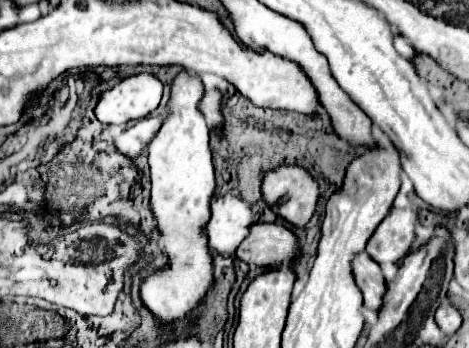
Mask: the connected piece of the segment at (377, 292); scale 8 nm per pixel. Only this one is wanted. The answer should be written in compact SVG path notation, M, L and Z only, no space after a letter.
M362 252L360 256L356 256L352 270L356 276L356 284L360 284L360 290L364 294L364 306L374 312L380 312L388 290L388 284L380 266L366 252Z

